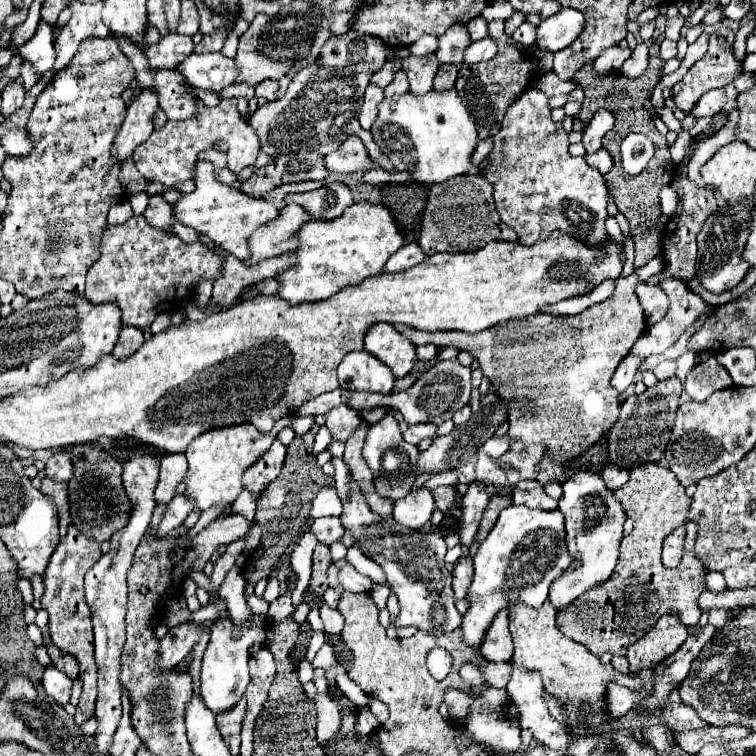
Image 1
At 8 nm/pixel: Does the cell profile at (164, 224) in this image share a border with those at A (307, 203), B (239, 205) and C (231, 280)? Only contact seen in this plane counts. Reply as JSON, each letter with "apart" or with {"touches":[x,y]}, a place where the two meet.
{"A":"apart","B":{"touches":[172,211]},"C":"apart"}

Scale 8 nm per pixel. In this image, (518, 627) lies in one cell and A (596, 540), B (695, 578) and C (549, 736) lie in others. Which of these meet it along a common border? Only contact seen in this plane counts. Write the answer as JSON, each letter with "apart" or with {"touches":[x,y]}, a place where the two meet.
{"A":{"touches":[553,605]},"B":{"touches":[573,639]},"C":{"touches":[531,670]}}

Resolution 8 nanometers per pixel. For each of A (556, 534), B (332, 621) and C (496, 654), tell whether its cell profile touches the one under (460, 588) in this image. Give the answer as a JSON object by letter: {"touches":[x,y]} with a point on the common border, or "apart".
{"A":{"touches":[472,577]},"B":"apart","C":"apart"}

